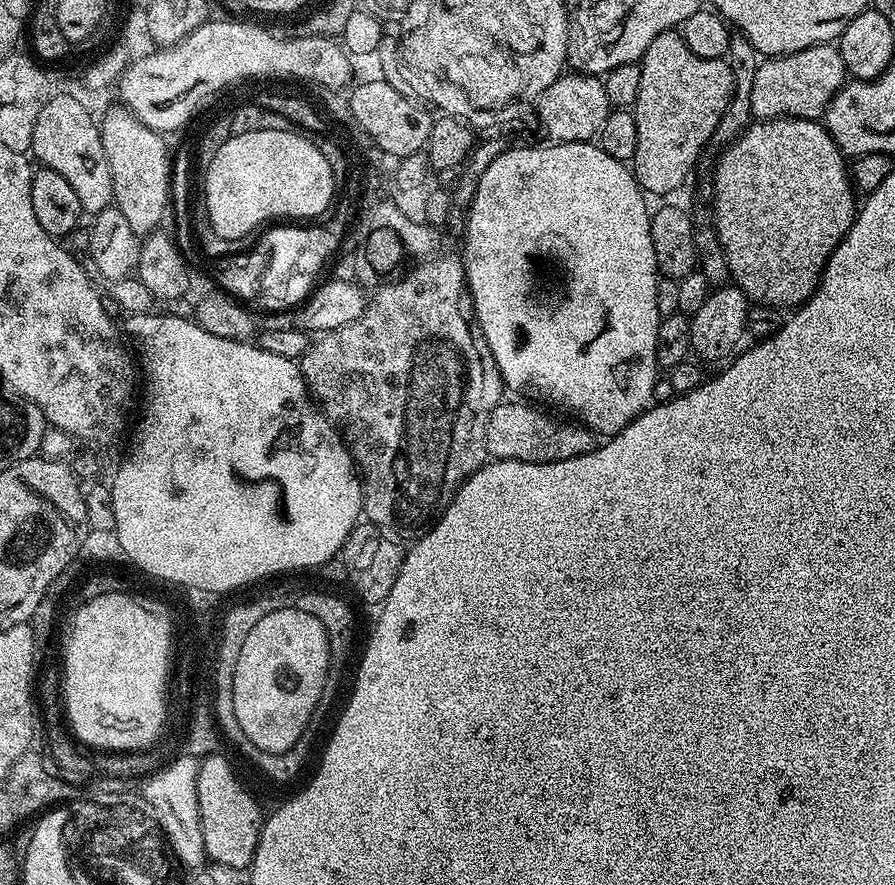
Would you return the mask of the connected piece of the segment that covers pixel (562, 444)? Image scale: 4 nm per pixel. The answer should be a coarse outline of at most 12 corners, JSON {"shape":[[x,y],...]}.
{"shape":[[500,408],[492,460],[562,462],[597,447],[591,428]]}

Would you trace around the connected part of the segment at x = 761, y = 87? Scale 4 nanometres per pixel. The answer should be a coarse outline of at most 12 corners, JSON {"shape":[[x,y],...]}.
{"shape":[[835,43],[757,63],[757,121],[814,120],[846,83]]}

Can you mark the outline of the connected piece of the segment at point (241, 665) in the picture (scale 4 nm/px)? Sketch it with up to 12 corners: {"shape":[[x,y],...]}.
{"shape":[[277,606],[250,630],[233,704],[259,750],[308,729],[329,651],[318,618]]}

